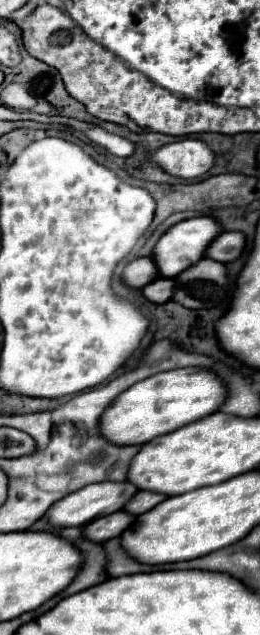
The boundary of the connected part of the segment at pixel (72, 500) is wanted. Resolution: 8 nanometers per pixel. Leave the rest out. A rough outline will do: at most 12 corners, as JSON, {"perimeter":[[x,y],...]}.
{"perimeter":[[99,482],[49,508],[53,526],[83,526],[123,510],[131,482]]}

